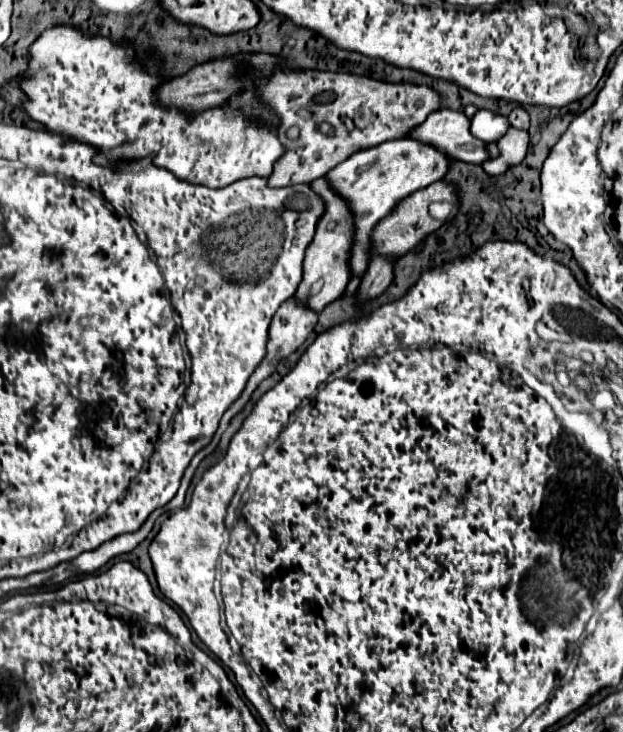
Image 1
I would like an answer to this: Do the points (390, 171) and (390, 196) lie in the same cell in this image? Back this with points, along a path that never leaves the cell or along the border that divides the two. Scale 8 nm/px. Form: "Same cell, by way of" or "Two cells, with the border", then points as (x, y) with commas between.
Same cell, by way of (392, 184)

